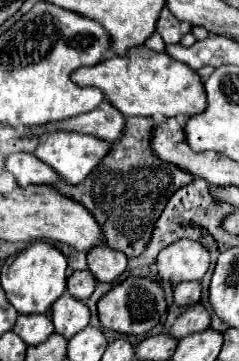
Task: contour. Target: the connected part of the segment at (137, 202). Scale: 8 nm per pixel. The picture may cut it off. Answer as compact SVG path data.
M127 118L127 132L113 142L107 160L103 160L103 164L99 164L87 180L75 186L59 180L53 186L65 196L81 202L99 222L105 234L103 242L109 248L123 252L127 258L137 258L143 254L151 240L155 222L159 220L171 194L193 180L189 172L155 156L155 150L151 148L151 134L155 126L157 124L153 118Z

